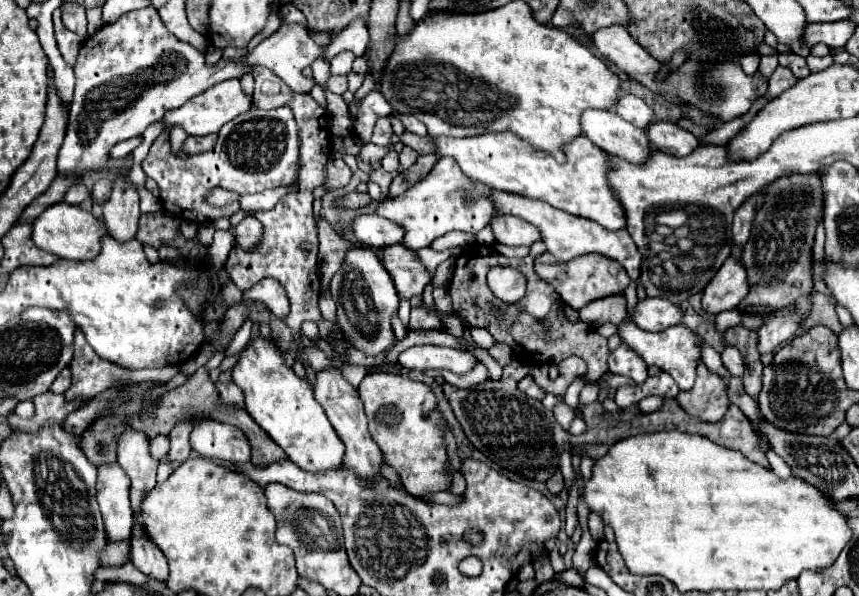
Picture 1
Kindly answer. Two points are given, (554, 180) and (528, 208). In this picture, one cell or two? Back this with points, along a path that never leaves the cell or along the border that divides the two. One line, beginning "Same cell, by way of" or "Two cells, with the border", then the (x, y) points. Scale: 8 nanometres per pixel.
Two cells, with the border (494, 190), (544, 201), (555, 209), (566, 211), (569, 215), (590, 219), (609, 231), (616, 231)

